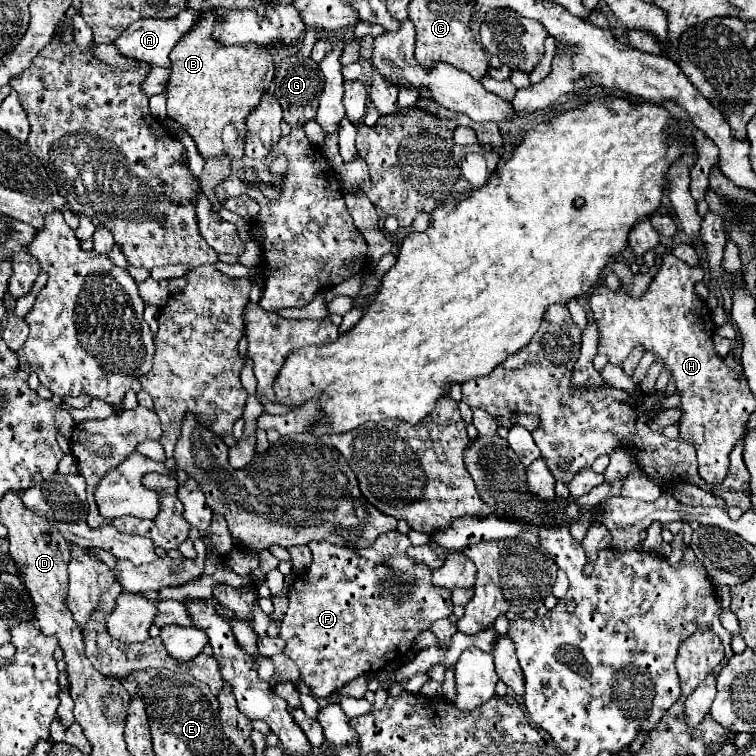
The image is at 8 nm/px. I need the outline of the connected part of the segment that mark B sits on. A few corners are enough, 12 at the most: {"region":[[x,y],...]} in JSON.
{"region":[[201,13],[173,47],[167,117],[241,159],[275,45],[223,45]]}

